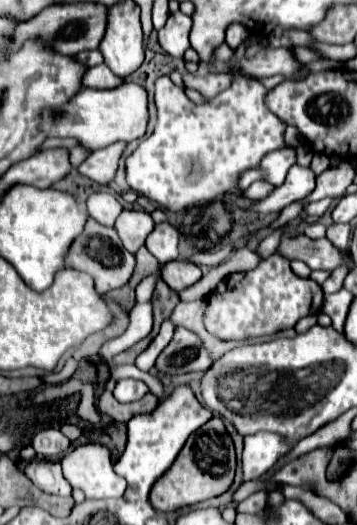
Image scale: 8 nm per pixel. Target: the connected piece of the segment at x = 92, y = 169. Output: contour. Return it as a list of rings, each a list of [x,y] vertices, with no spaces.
[[[114,143],[110,147],[104,147],[104,149],[98,149],[94,153],[90,153],[84,163],[78,167],[80,175],[100,183],[100,185],[108,185],[112,183],[114,175],[116,175],[116,169],[118,169],[118,159],[124,151],[126,143]]]

